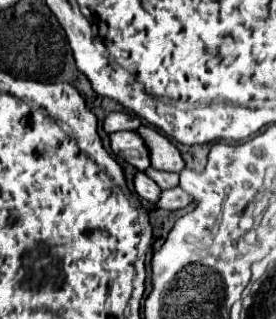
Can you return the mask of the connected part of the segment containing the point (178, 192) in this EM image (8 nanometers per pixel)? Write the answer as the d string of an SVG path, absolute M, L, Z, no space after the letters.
M174 187L174 189L166 189L166 191L160 193L160 199L158 199L156 207L174 211L174 209L182 209L182 207L186 207L188 203L190 203L190 195L184 193L180 187Z

